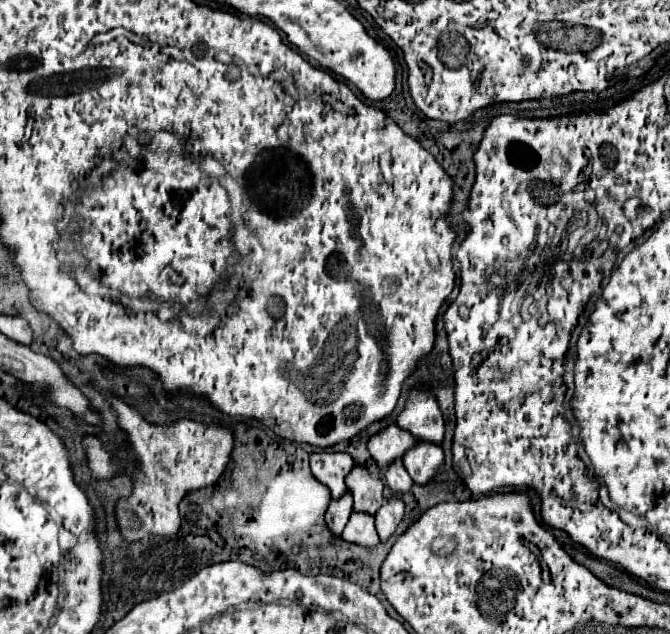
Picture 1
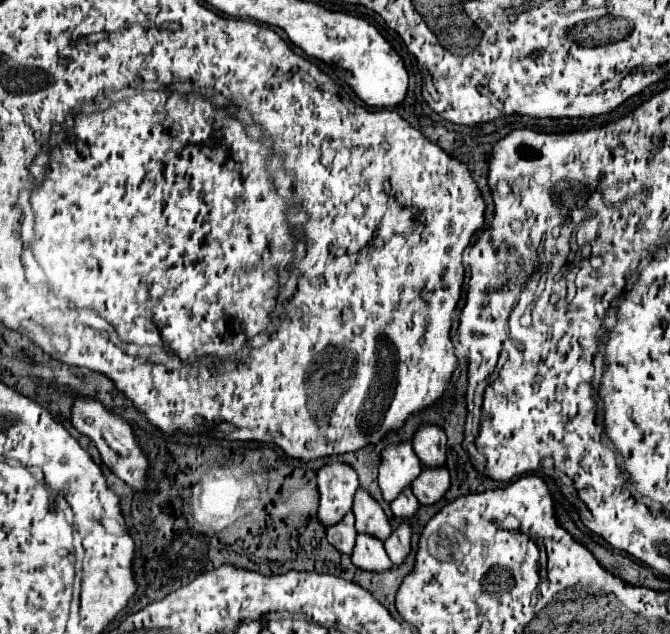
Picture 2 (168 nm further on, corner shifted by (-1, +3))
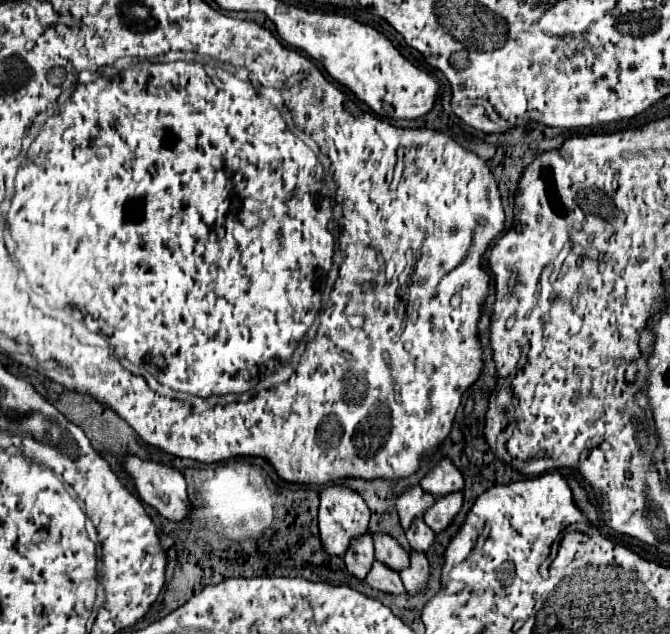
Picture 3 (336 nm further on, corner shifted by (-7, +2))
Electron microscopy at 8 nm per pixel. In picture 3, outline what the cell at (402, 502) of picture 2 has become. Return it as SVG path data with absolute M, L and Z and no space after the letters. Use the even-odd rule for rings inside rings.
M420 519L420 521L414 521L412 523L412 529L408 529L406 533L406 539L412 547L412 551L422 551L422 553L428 553L428 549L432 547L436 535L432 533L432 529L428 529L428 525Z

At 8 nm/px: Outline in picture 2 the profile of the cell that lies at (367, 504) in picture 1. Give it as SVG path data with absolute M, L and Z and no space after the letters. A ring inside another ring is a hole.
M364 488L356 490L352 512L356 516L358 532L366 532L370 536L376 536L378 540L386 540L386 536L390 536L392 526L384 514L382 506L370 496L368 490L364 490Z

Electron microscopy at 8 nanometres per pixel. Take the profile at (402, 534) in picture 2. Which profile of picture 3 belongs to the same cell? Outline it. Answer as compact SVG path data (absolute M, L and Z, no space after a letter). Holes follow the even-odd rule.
M410 553L410 557L412 557L412 565L404 569L400 577L410 595L420 595L428 589L428 573L430 573L428 559L424 553Z

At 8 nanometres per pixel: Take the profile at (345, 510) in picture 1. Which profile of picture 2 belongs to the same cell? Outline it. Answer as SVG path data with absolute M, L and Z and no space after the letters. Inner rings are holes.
M348 512L338 524L332 524L326 528L326 538L328 542L344 552L344 554L350 554L352 548L354 548L354 536L356 536L356 530L354 530L354 514Z

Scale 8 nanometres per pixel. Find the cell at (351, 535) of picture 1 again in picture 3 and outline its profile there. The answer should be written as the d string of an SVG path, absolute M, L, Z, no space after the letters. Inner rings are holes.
M374 561L372 573L368 573L366 583L376 591L384 591L384 593L392 593L392 595L404 593L400 575L392 573L392 569L384 569L384 565L380 565L380 561Z

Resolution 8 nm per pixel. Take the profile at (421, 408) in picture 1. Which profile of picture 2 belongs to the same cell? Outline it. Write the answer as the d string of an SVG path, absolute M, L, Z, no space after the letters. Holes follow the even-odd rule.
M420 424L412 438L414 452L424 466L442 466L446 462L446 432L436 424Z

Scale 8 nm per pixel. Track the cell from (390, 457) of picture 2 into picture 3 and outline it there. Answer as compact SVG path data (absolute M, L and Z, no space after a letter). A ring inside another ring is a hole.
M414 487L414 489L408 489L396 503L398 507L398 515L400 515L400 523L402 523L402 529L408 531L412 521L422 517L422 513L426 509L430 509L432 505L436 503L436 499L428 493L424 493L420 487Z

